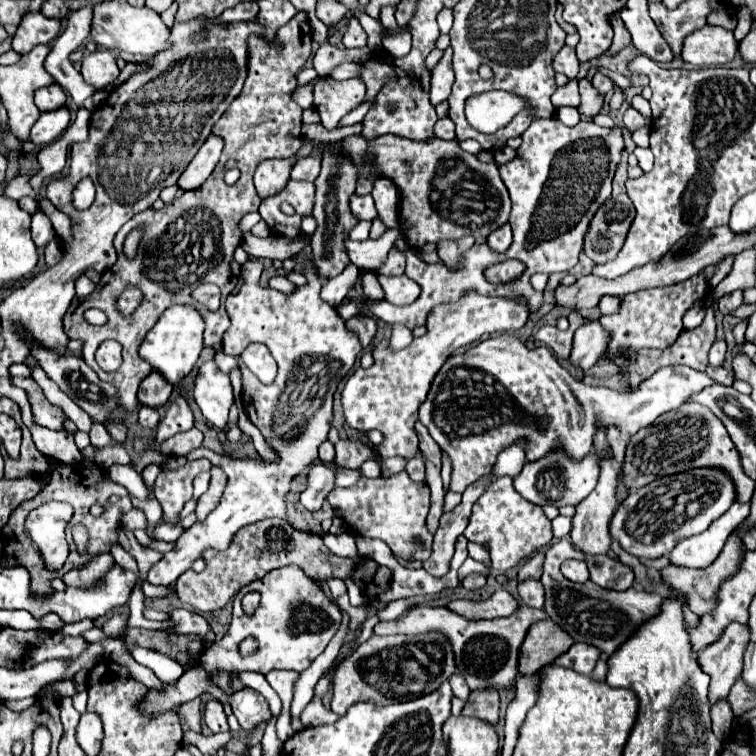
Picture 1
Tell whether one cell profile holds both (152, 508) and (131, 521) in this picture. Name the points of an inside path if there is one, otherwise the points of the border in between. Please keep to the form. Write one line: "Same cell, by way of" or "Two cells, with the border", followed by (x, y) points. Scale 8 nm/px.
Two cells, with the border (133, 507), (140, 508), (142, 511), (144, 511), (146, 519), (148, 519), (148, 524)

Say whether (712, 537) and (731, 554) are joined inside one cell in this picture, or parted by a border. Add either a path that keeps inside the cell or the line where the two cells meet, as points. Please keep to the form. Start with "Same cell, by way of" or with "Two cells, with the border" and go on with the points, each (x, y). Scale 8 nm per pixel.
Two cells, with the border (671, 564), (696, 569), (706, 568), (718, 558), (728, 537), (736, 532)

